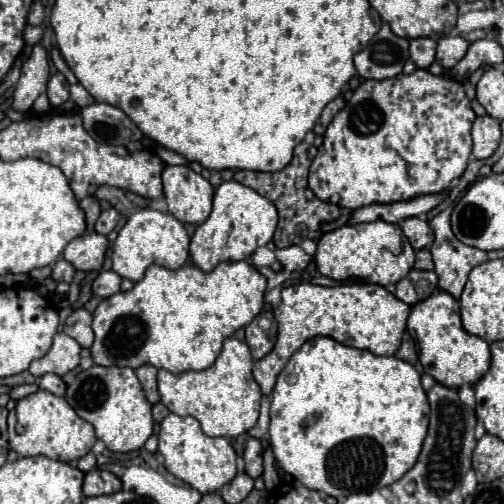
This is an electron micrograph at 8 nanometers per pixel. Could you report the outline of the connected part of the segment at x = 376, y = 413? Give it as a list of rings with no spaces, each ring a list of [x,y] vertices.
[[[315,337],[309,339],[285,365],[285,369],[279,373],[273,395],[271,395],[271,423],[269,423],[269,441],[271,441],[271,449],[273,455],[279,463],[279,467],[293,475],[295,479],[299,479],[305,487],[313,489],[313,491],[321,491],[327,493],[331,497],[347,497],[351,493],[359,493],[359,491],[377,491],[383,489],[391,483],[395,483],[397,479],[401,479],[417,461],[419,453],[421,453],[421,445],[423,439],[427,435],[427,423],[429,423],[430,406],[427,403],[427,395],[421,387],[421,377],[417,373],[417,369],[413,365],[409,365],[407,361],[401,361],[397,357],[377,357],[369,351],[361,351],[355,347],[347,347],[337,343],[331,337]]]

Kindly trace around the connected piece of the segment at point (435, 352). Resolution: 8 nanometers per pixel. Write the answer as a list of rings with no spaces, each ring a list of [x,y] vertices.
[[[437,291],[425,301],[413,305],[407,329],[419,345],[419,361],[425,373],[429,373],[437,383],[445,387],[459,389],[465,383],[475,385],[477,379],[481,379],[481,375],[485,375],[485,371],[489,369],[491,363],[489,343],[481,337],[465,333],[461,325],[459,301],[447,291]]]

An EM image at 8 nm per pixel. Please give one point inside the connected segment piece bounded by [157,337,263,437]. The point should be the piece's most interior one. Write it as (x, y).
(225, 399)

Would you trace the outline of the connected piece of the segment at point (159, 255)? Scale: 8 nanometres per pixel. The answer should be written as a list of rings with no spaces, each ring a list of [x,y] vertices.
[[[141,209],[133,213],[123,229],[119,231],[115,243],[113,243],[113,271],[129,281],[143,279],[143,273],[149,265],[161,265],[167,269],[179,269],[189,259],[189,235],[185,227],[171,215],[161,213],[155,209]]]

